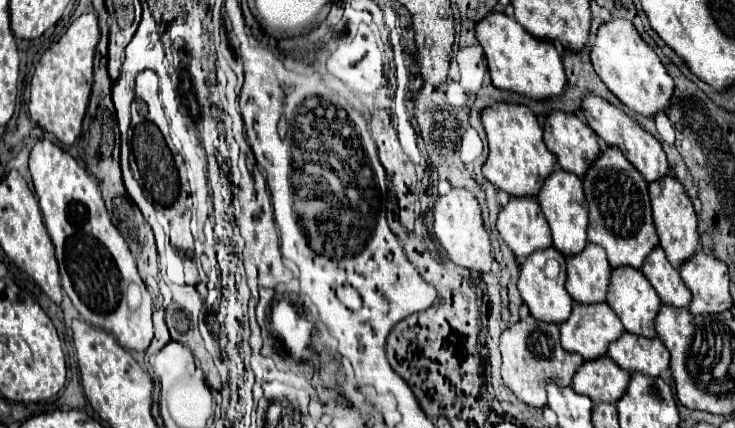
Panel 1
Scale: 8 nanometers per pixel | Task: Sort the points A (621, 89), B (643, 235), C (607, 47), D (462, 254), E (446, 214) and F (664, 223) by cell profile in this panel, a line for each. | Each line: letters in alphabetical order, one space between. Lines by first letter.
A C
B
D E
F

